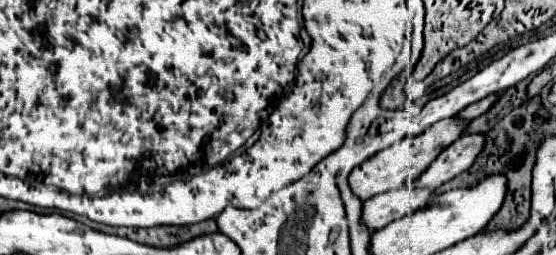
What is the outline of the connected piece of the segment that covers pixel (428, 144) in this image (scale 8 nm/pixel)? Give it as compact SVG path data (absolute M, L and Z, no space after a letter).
M449 117L449 119L441 119L439 123L433 123L433 127L425 129L421 135L417 137L407 137L399 143L393 143L391 147L375 153L373 157L369 157L365 163L361 163L357 169L351 171L349 175L349 185L353 189L353 193L361 199L367 201L369 197L377 195L377 193L385 193L391 189L399 189L403 185L407 185L409 181L419 179L419 175L437 159L437 155L449 147L457 137L463 135L463 131L467 129L469 123L457 123L457 117Z

